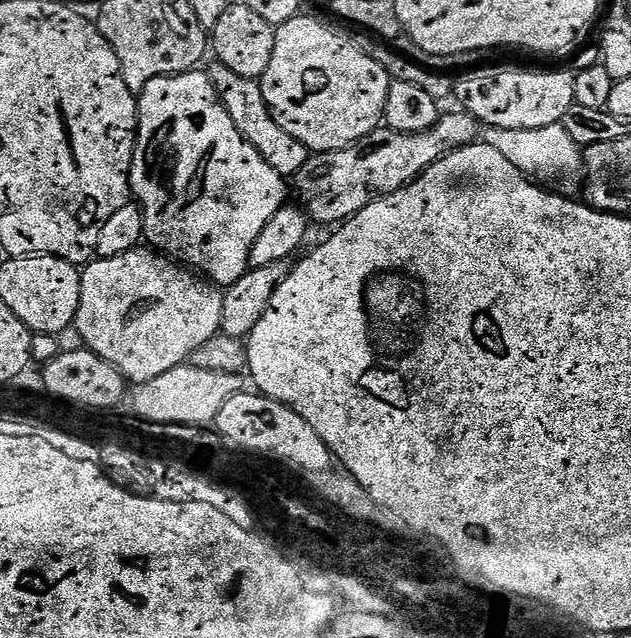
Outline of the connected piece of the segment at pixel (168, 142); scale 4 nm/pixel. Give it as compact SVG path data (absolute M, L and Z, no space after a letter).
M197 68L185 74L155 78L150 80L150 84L146 84L144 91L138 95L136 147L132 157L128 185L131 197L135 199L140 211L144 214L144 236L147 245L151 249L183 264L185 267L199 272L207 281L217 287L227 288L233 286L238 280L242 280L244 273L249 270L248 261L254 248L254 242L261 235L262 228L266 228L266 220L270 220L274 216L274 212L278 212L286 204L287 198L284 197L287 196L288 190L284 187L287 185L282 175L274 172L274 168L270 168L270 164L266 164L266 160L262 160L260 153L246 141L242 136L242 132L238 132L238 128L234 128L234 120L230 120L230 112L226 112L226 108L221 104L211 77L205 71L203 74L202 71L203 69Z

